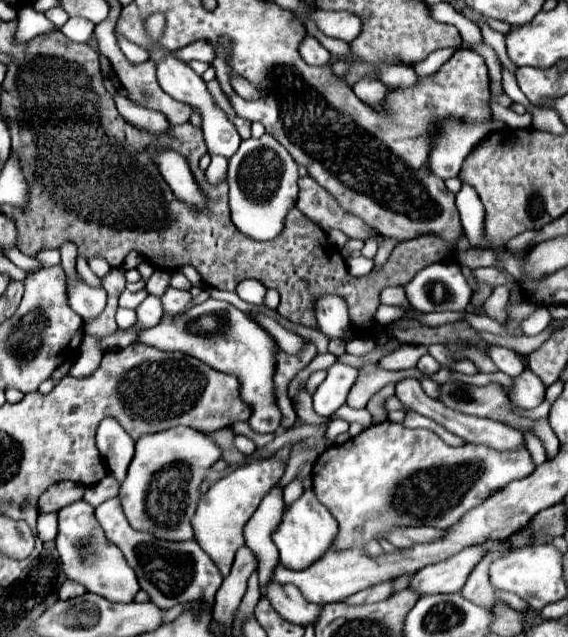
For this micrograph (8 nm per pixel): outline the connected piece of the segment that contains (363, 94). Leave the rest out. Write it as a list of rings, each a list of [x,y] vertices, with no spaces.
[[[361,78],[353,84],[353,92],[365,100],[369,106],[379,106],[385,98],[385,84],[381,84],[379,80],[373,80],[373,78]]]

